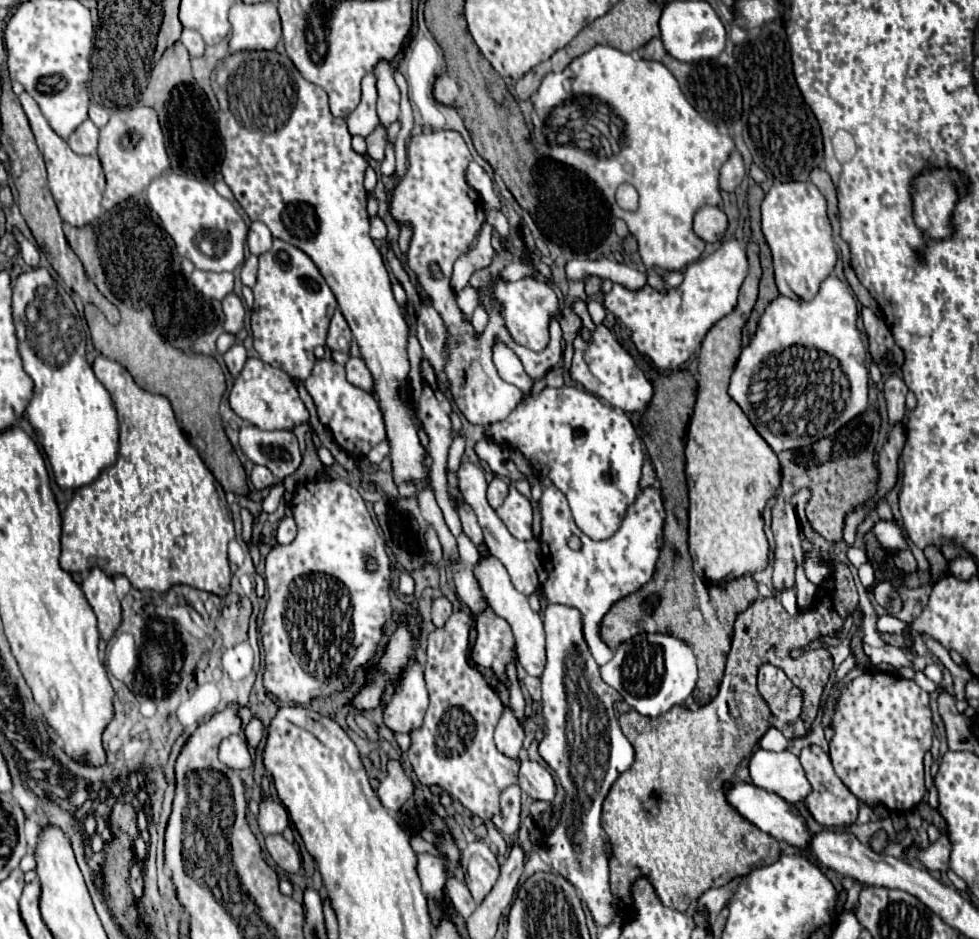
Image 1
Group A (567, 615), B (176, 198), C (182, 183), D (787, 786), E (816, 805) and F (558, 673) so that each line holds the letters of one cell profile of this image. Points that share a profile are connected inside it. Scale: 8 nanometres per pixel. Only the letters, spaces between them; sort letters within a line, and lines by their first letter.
A F
B C
D
E

